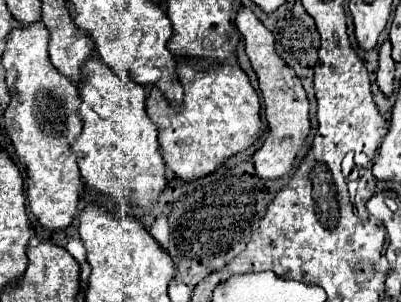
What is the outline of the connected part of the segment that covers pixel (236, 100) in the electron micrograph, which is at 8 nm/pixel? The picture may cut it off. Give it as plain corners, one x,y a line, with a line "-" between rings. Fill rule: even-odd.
177,60
177,70
179,70
179,82
185,90
183,106
179,110
171,108
169,102
163,98
163,94
157,88
151,88
147,98
147,114
159,130
159,146
161,146
161,154
167,168
177,178
185,182
195,182
199,178
213,174
231,156
253,146
259,140
259,136
265,132
265,124
261,122
259,96
255,88
251,86
247,74
237,64
221,64
221,66
209,68
207,72
201,72
195,68
191,60

